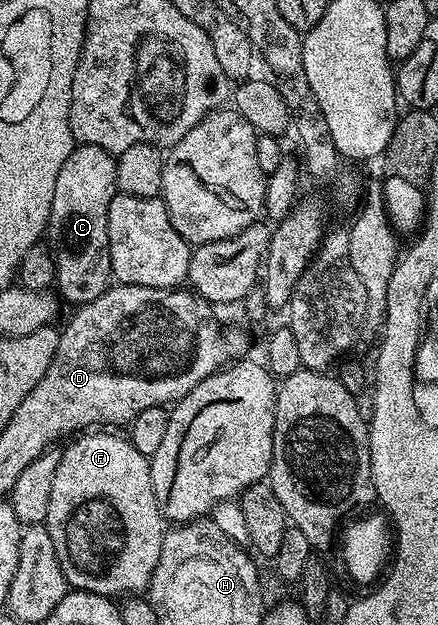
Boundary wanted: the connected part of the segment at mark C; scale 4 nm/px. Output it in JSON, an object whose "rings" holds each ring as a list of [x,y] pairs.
{"rings":[[[77,144],[72,150],[70,159],[62,163],[62,171],[58,171],[58,179],[54,183],[54,203],[50,207],[48,216],[46,244],[51,249],[54,259],[55,292],[65,302],[68,300],[72,307],[79,307],[98,299],[98,295],[106,292],[113,280],[108,246],[108,220],[110,203],[117,192],[116,157],[97,145]]]}

